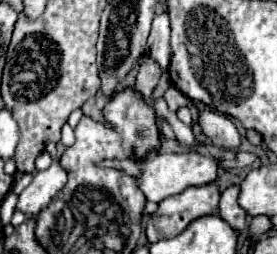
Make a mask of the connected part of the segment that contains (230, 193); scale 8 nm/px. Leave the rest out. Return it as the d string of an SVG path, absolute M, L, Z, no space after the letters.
M230 185L228 189L222 191L222 195L220 195L220 217L230 227L234 227L236 231L242 231L244 229L246 211L238 205L238 193L240 193L238 185Z

